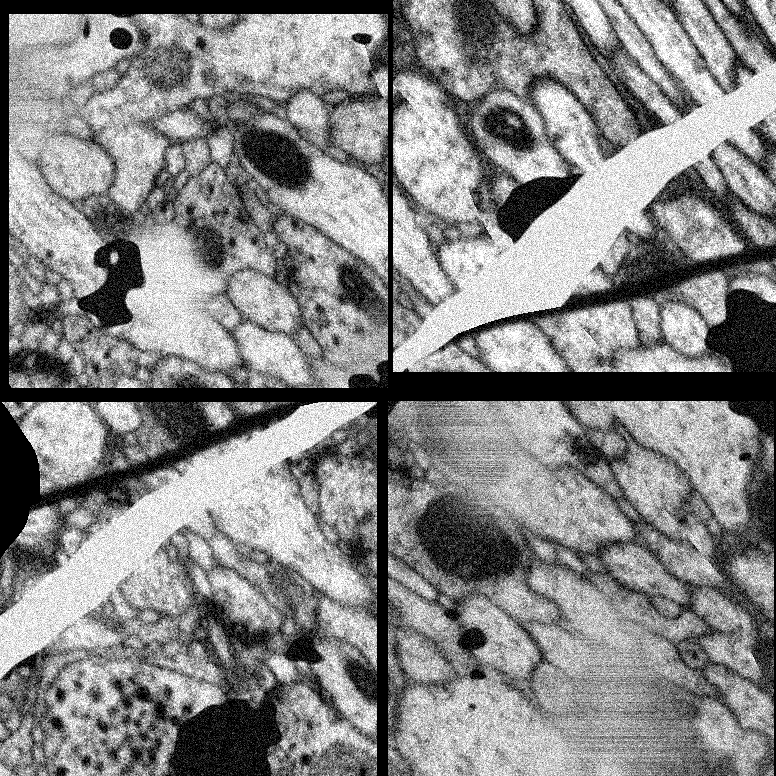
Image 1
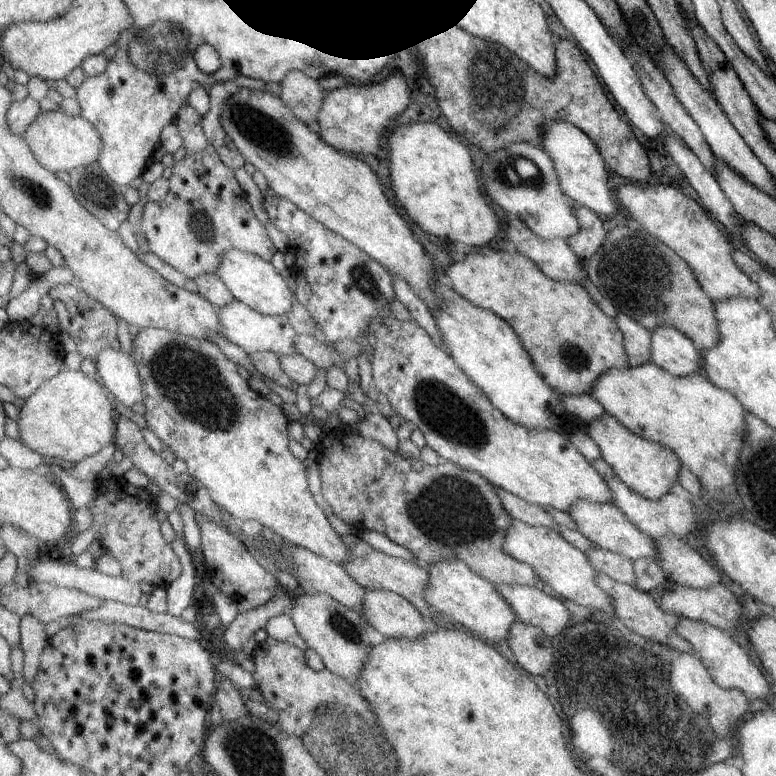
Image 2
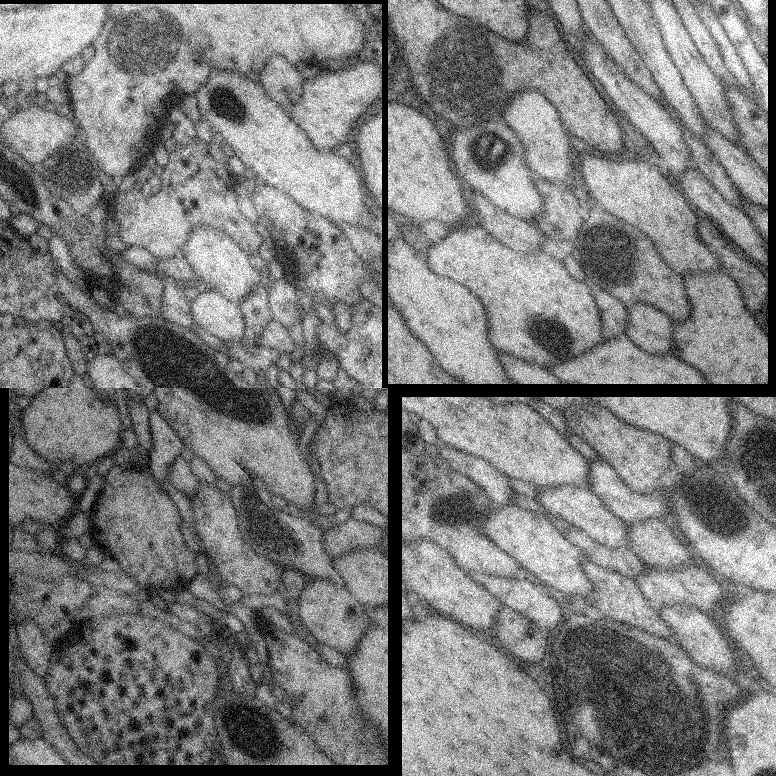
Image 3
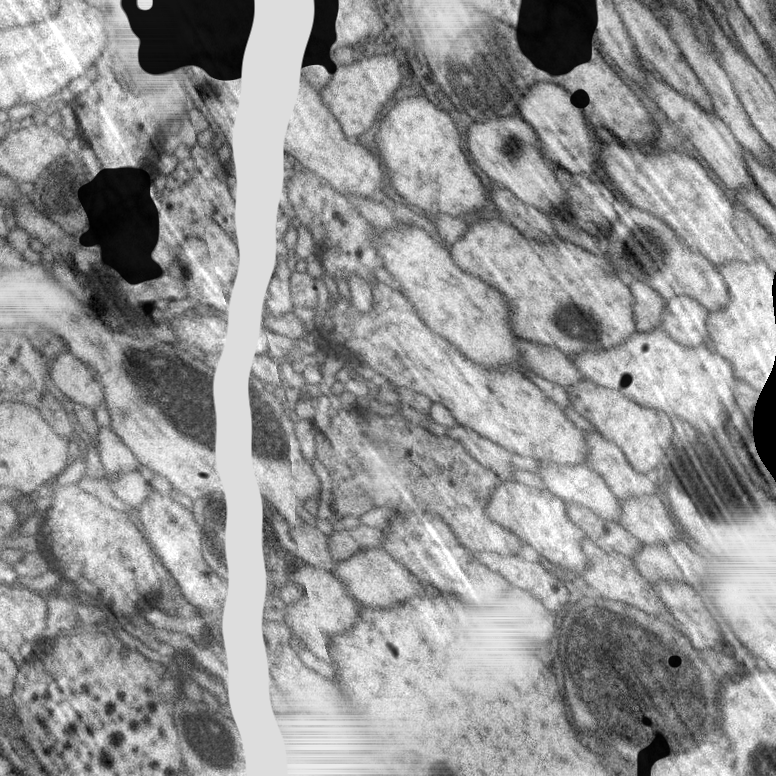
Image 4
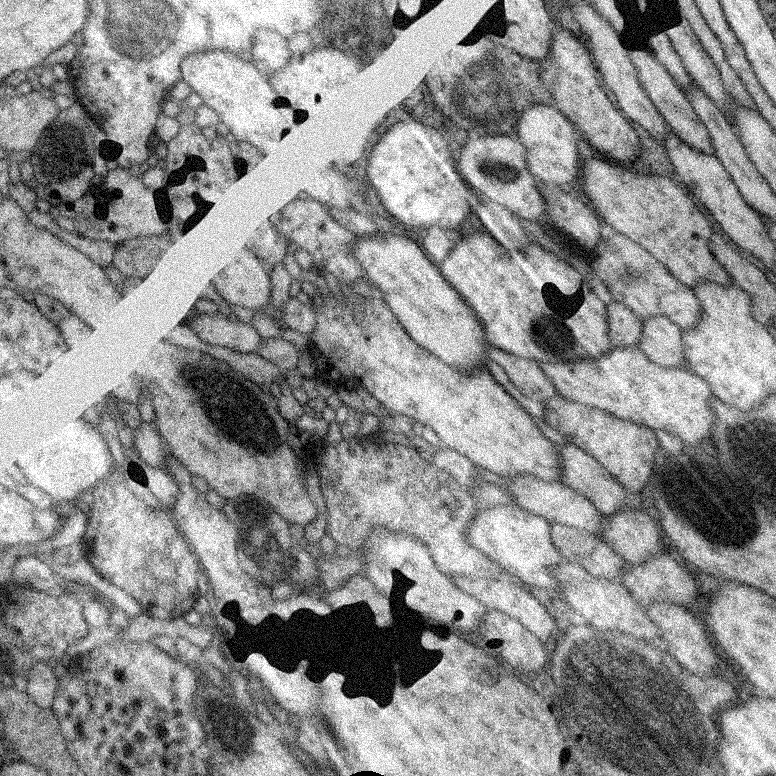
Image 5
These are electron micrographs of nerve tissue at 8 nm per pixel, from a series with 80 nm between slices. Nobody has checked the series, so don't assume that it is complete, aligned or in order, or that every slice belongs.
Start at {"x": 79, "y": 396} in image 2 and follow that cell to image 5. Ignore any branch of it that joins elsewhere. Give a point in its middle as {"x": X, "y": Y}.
{"x": 58, "y": 453}

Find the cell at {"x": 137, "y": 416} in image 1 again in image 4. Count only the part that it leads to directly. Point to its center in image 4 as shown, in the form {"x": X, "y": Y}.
{"x": 79, "y": 382}

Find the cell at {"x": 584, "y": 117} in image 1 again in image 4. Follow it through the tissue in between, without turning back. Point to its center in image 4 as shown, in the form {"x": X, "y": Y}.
{"x": 559, "y": 123}

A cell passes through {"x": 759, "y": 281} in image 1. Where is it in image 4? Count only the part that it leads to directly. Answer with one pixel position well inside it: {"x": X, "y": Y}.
{"x": 754, "y": 329}

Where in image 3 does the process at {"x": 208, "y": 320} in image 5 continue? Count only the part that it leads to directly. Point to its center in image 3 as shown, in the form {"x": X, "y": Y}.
{"x": 219, "y": 315}

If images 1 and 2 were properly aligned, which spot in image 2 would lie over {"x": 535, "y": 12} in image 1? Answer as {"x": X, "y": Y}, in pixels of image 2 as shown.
{"x": 561, "y": 69}

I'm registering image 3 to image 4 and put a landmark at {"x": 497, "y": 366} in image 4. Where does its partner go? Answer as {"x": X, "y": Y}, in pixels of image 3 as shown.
{"x": 462, "y": 368}

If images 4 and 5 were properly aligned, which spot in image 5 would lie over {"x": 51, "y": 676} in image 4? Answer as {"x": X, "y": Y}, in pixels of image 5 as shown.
{"x": 90, "y": 684}

